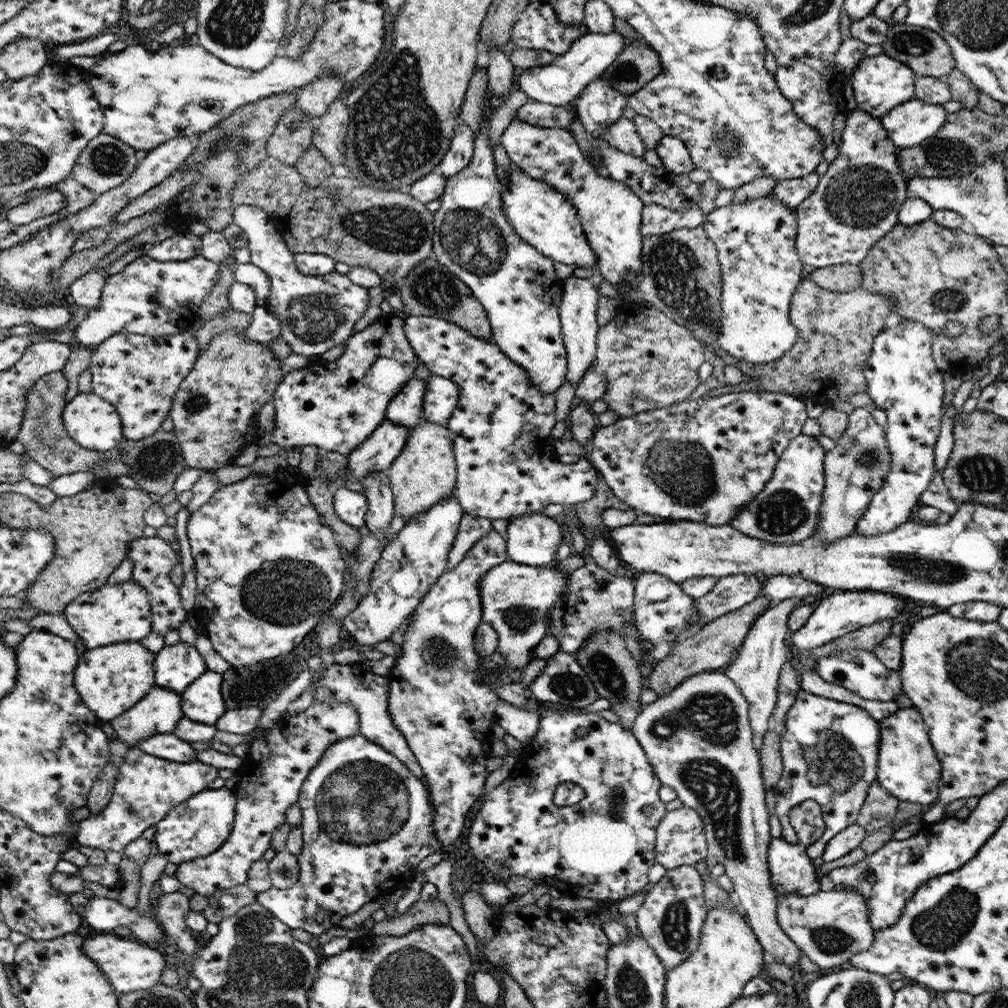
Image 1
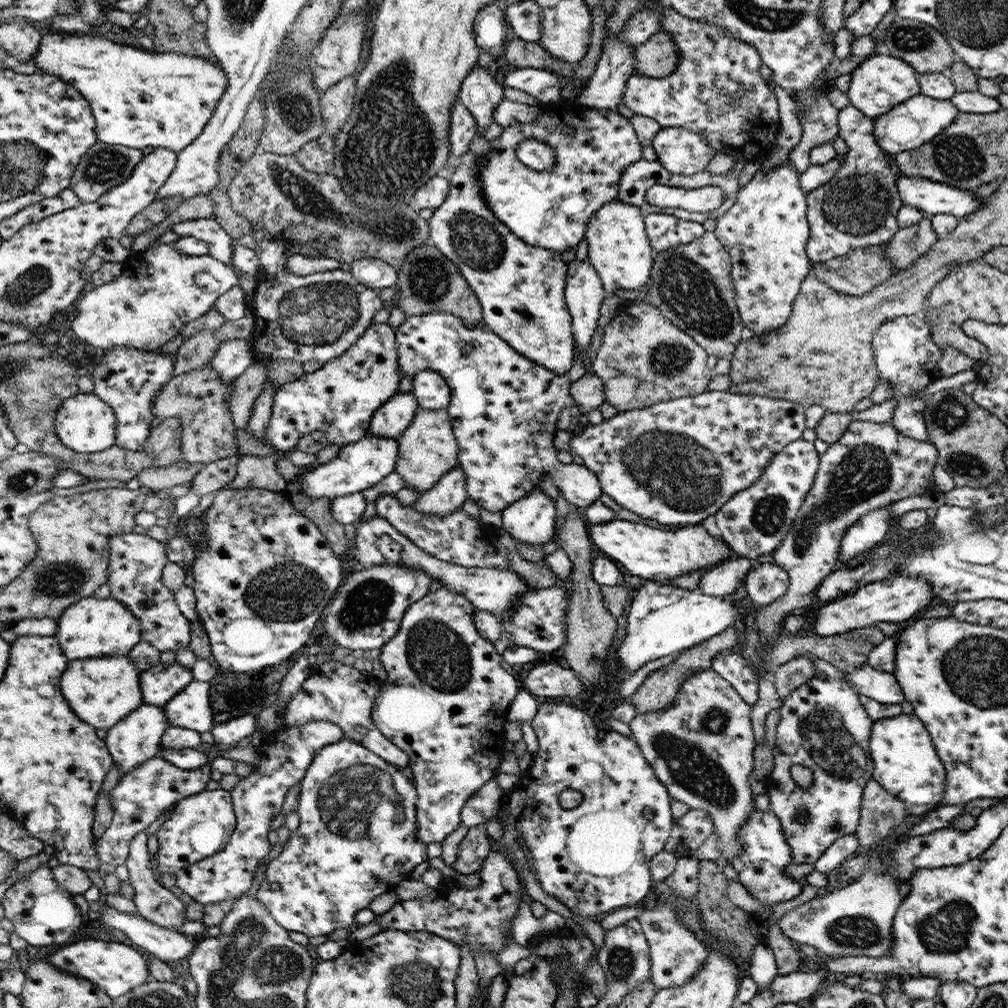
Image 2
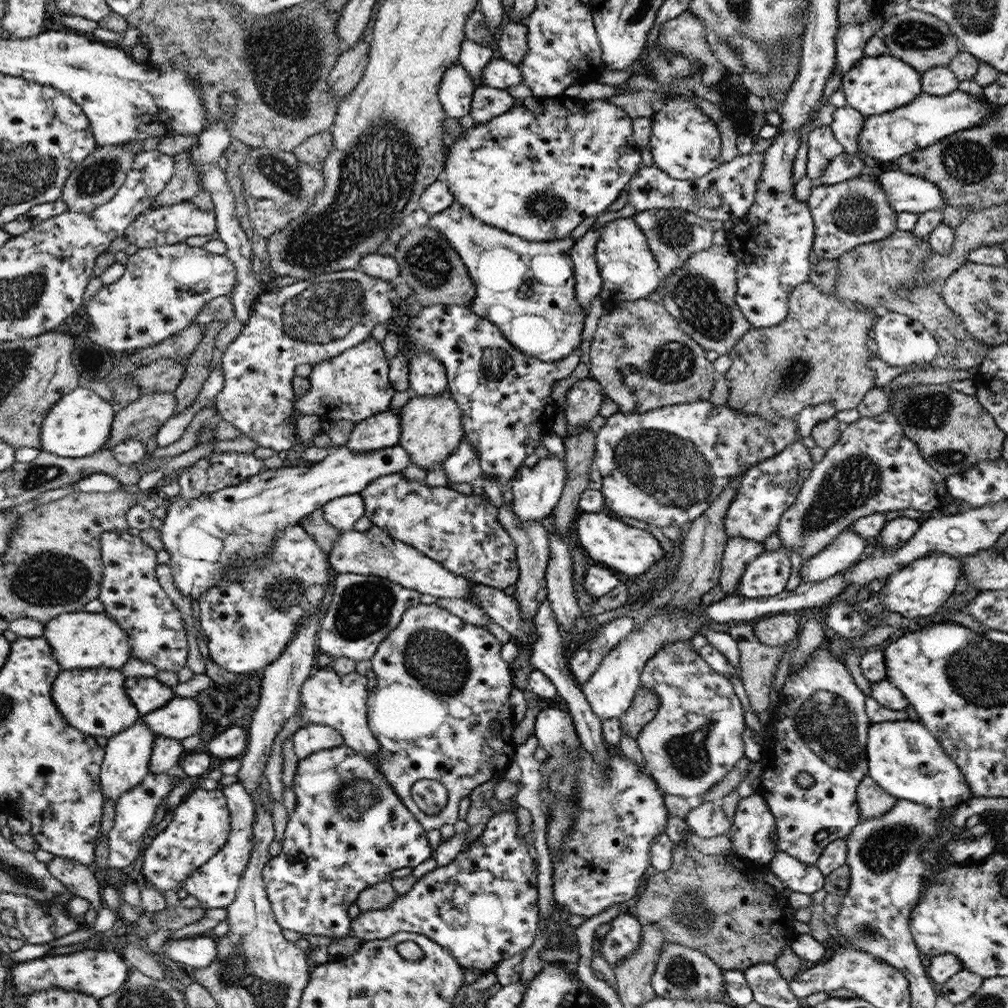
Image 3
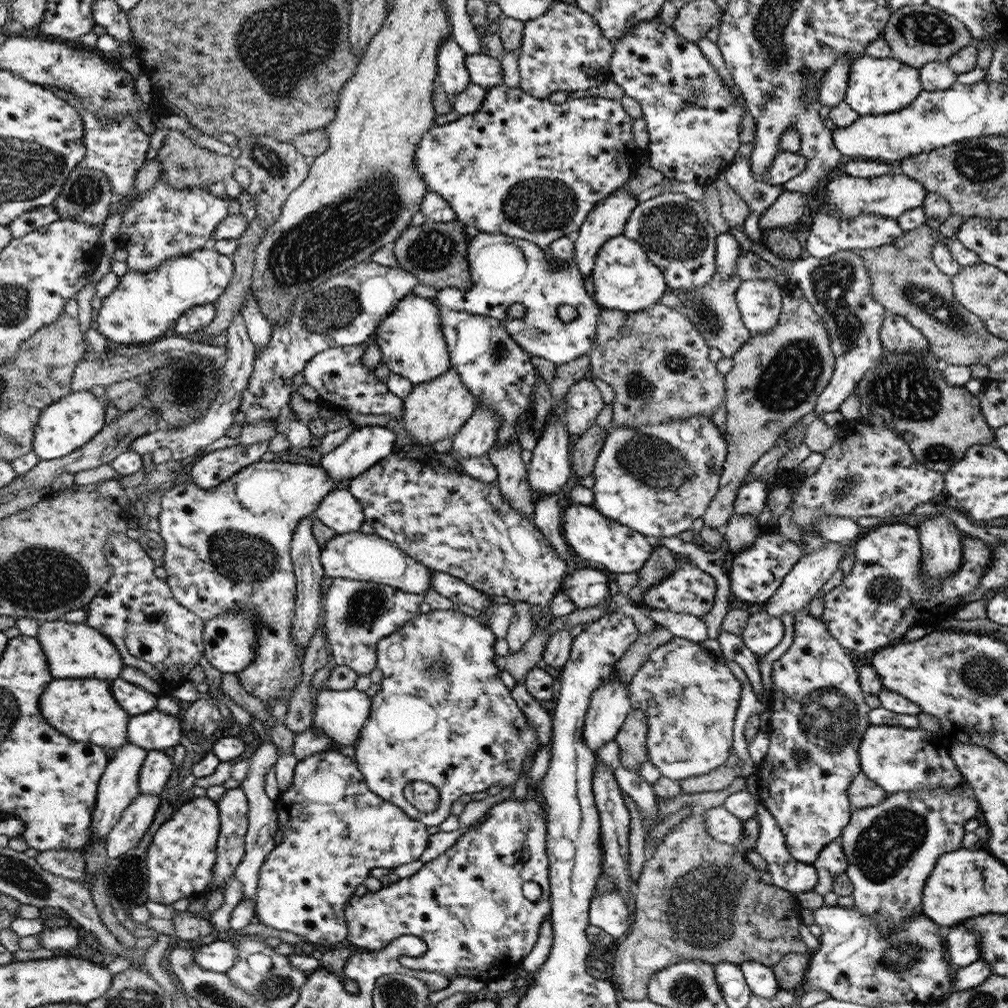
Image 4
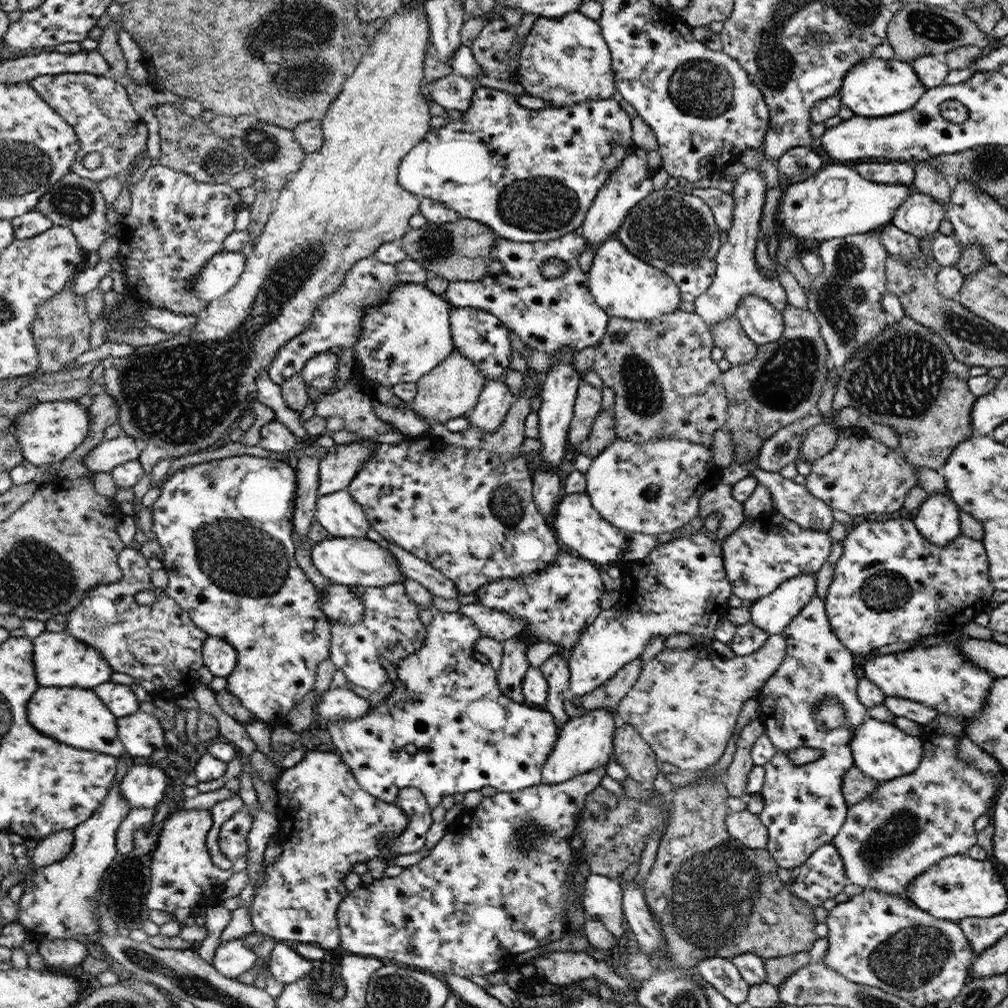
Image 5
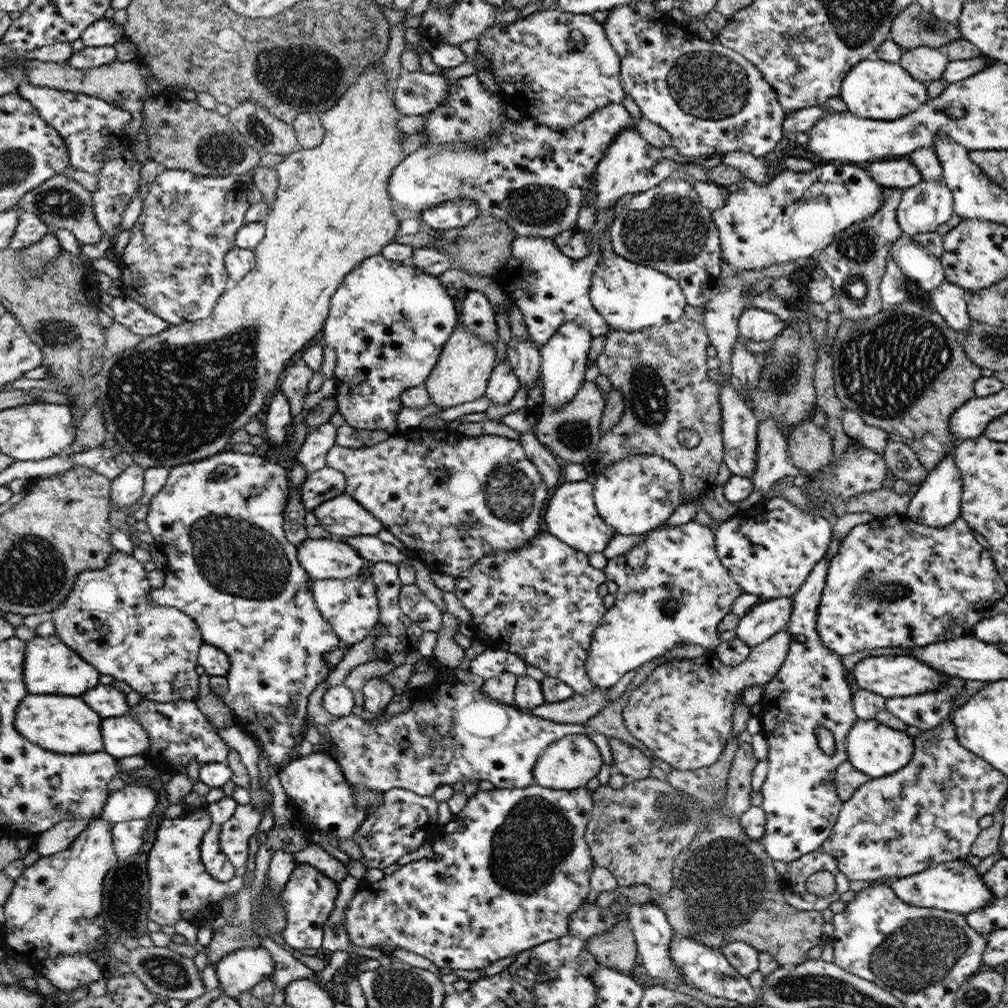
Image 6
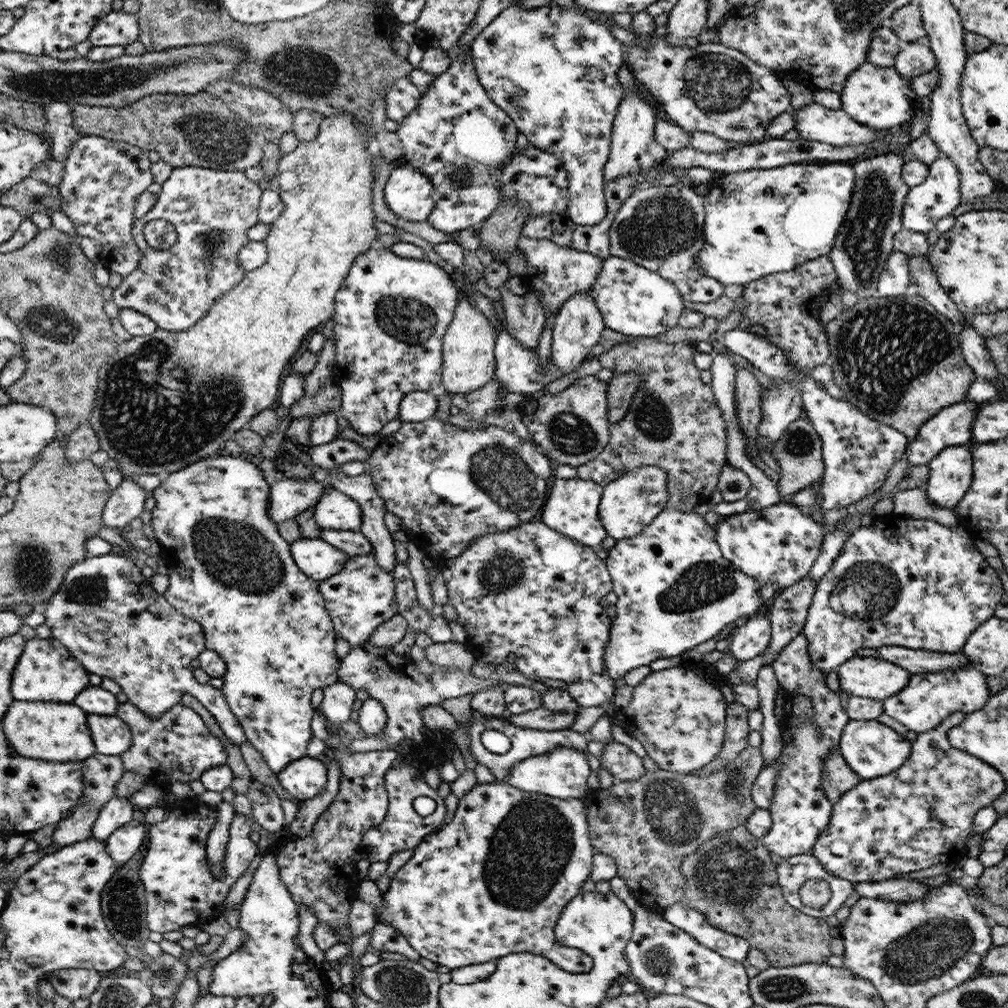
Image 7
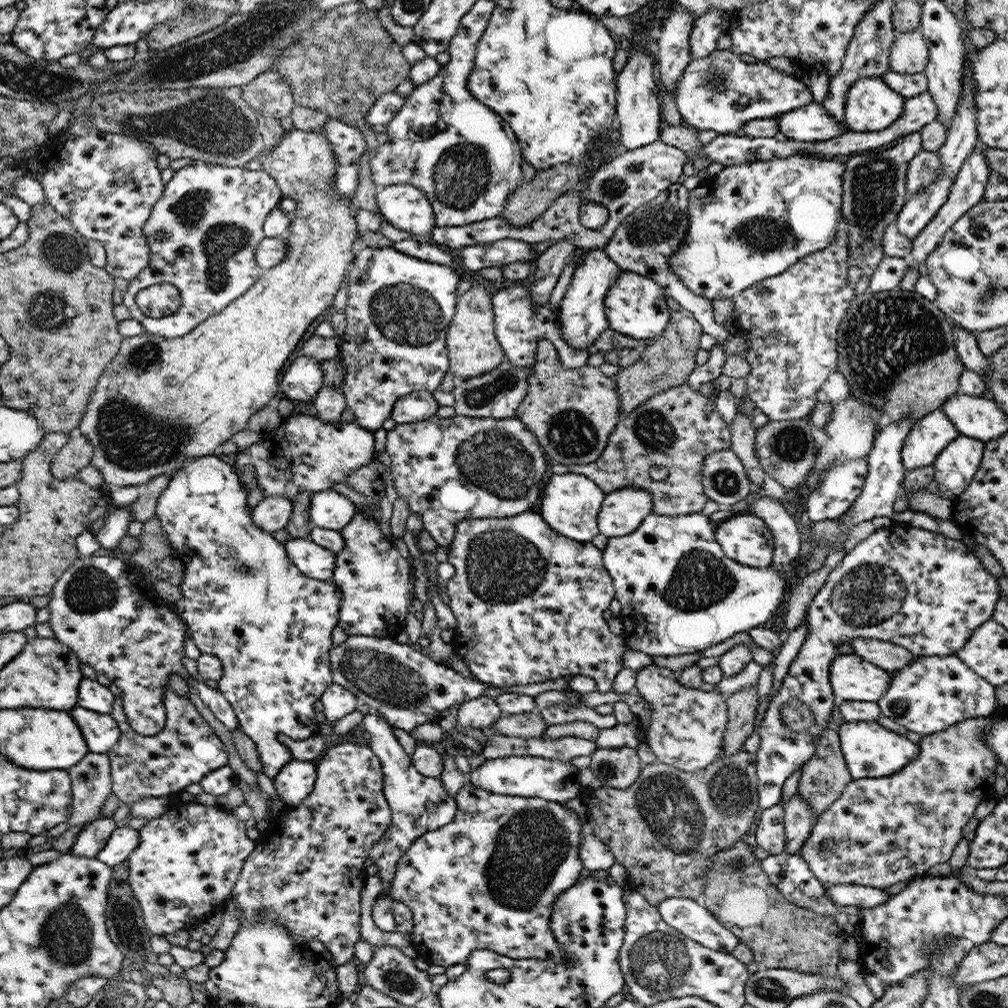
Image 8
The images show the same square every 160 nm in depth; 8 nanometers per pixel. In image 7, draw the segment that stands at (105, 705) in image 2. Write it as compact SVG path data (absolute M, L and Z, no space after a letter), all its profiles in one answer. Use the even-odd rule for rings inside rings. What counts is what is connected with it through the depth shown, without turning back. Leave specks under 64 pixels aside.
M14 702L11 705L3 730L8 730L8 742L18 754L46 762L78 762L96 753L95 741L86 722L88 714L83 708L54 702Z

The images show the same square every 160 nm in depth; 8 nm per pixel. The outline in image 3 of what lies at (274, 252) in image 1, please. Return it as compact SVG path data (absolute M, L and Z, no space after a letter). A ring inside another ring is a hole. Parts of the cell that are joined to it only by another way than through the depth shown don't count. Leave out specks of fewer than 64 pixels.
M354 268L322 274L312 280L298 281L274 291L264 288L255 299L244 329L222 354L224 388L215 396L219 416L260 447L272 449L276 454L298 448L298 423L294 425L288 418L296 420L295 396L291 392L296 366L327 361L370 338L377 326L392 318L392 299L395 294L393 285L393 281L376 278L366 271Z

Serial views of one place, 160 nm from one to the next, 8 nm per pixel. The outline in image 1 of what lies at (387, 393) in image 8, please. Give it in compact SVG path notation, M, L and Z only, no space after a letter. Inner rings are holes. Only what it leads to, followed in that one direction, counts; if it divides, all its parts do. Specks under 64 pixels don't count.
M429 376L422 419L432 424L447 425L459 405L460 391L452 379Z

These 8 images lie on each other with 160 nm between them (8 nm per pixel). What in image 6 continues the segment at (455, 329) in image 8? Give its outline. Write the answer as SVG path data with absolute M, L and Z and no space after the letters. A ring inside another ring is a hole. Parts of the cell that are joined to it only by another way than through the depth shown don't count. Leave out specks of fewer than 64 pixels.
M462 325L455 327L452 338L447 340L448 346L443 346L435 370L424 384L431 398L430 404L444 409L482 397L487 392L488 381L498 363L496 349L490 343L484 342L477 334L472 334Z

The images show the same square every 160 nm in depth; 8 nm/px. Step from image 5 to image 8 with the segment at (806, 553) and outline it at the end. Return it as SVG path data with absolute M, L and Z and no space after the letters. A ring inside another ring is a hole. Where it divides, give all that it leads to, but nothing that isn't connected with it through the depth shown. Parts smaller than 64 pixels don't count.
M748 512L745 515L734 514L719 522L715 538L724 555L744 566L767 567L773 564L774 537L756 515Z

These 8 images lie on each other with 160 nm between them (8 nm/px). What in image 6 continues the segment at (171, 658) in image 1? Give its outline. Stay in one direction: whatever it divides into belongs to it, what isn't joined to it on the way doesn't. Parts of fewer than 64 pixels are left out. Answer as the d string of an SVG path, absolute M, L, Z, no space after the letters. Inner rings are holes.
M98 685L82 695L84 702L92 707L101 718L121 717L130 714L130 706L126 694L118 691L112 685Z

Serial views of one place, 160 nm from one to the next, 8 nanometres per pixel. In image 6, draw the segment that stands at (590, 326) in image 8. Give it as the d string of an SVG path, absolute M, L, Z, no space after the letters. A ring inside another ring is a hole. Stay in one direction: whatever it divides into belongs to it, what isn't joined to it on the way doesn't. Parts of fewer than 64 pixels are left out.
M570 321L559 326L558 332L546 344L540 346L539 380L544 386L544 405L552 407L552 410L560 410L560 407L575 397L585 381L584 371L591 365L589 353L593 339L591 330L582 321Z

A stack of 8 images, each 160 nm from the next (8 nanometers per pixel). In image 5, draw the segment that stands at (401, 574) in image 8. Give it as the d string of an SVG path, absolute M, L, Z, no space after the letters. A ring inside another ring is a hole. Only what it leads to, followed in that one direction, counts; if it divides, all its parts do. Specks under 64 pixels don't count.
M332 581L327 586L321 606L330 621L341 622L341 624L360 622L367 610L363 600L353 595L349 586Z

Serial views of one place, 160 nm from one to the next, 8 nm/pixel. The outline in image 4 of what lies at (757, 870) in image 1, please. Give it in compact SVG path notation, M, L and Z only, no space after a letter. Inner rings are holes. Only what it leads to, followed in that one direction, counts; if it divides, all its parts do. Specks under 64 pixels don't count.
M675 637L655 648L649 659L633 676L628 694L632 708L639 708L646 715L647 747L649 760L657 766L661 776L672 780L684 780L712 772L726 763L732 748L734 717L740 702L742 684L723 662L714 661L697 642Z

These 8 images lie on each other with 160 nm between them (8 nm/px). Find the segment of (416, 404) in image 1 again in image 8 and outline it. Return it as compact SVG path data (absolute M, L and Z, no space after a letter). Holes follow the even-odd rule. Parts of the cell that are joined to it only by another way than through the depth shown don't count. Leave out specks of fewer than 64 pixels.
M266 496L252 509L252 522L266 532L282 530L292 514L292 503L285 496Z

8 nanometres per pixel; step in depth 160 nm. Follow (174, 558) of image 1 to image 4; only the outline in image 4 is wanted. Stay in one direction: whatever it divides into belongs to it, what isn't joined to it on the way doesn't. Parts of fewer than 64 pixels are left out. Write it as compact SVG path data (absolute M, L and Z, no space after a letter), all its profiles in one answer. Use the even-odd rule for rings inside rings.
M112 532L106 546L106 557L113 568L113 576L98 596L92 598L86 606L87 617L84 623L111 639L111 643L122 654L125 666L133 666L145 672L158 684L163 693L173 692L186 682L190 670L201 661L205 622L174 598L167 581L158 580L154 576L156 566L138 540L131 540L126 534ZM150 624L154 624L154 630L164 630L166 638L168 656L164 662L158 664L132 656L124 640L126 634L130 634L130 630L146 630L150 628Z

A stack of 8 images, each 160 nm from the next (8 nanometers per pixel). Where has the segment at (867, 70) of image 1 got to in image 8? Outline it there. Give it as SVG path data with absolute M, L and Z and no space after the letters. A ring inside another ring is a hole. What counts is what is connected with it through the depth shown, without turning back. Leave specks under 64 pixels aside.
M867 76L852 83L845 102L845 124L854 132L878 132L902 114L905 97L880 77Z

